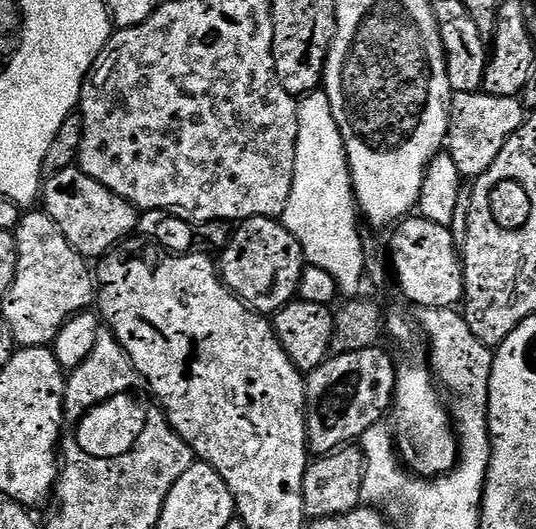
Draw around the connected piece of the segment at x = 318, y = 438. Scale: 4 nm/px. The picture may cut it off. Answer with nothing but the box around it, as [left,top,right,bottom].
[305,347,397,455]

